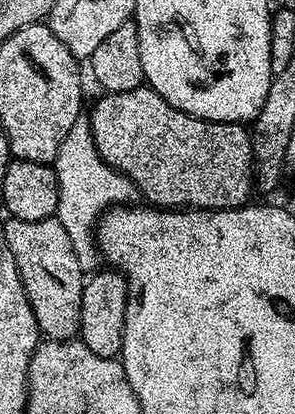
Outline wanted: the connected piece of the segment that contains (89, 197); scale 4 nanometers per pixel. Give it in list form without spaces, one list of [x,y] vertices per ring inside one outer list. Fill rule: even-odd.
[[[80,117],[73,121],[73,129],[61,141],[61,149],[57,153],[54,164],[57,177],[59,200],[54,218],[65,225],[65,233],[69,233],[69,242],[73,245],[73,253],[77,253],[77,261],[84,272],[91,273],[100,266],[101,256],[93,234],[99,225],[99,218],[109,207],[118,207],[132,202],[136,198],[135,186],[131,178],[109,166],[97,153],[97,145],[93,141],[90,118]]]

